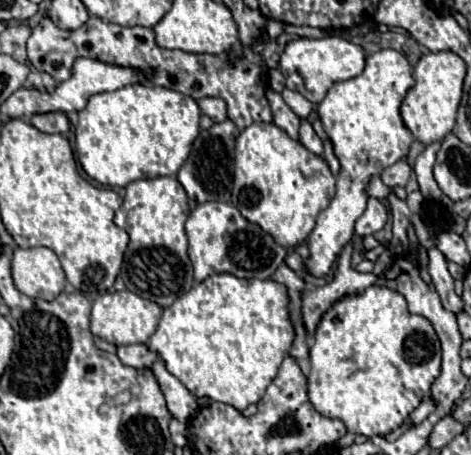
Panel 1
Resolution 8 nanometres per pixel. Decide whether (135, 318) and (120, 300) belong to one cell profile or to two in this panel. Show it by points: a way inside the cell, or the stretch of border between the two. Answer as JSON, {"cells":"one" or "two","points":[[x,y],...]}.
{"cells":"one","points":[[123,312]]}

